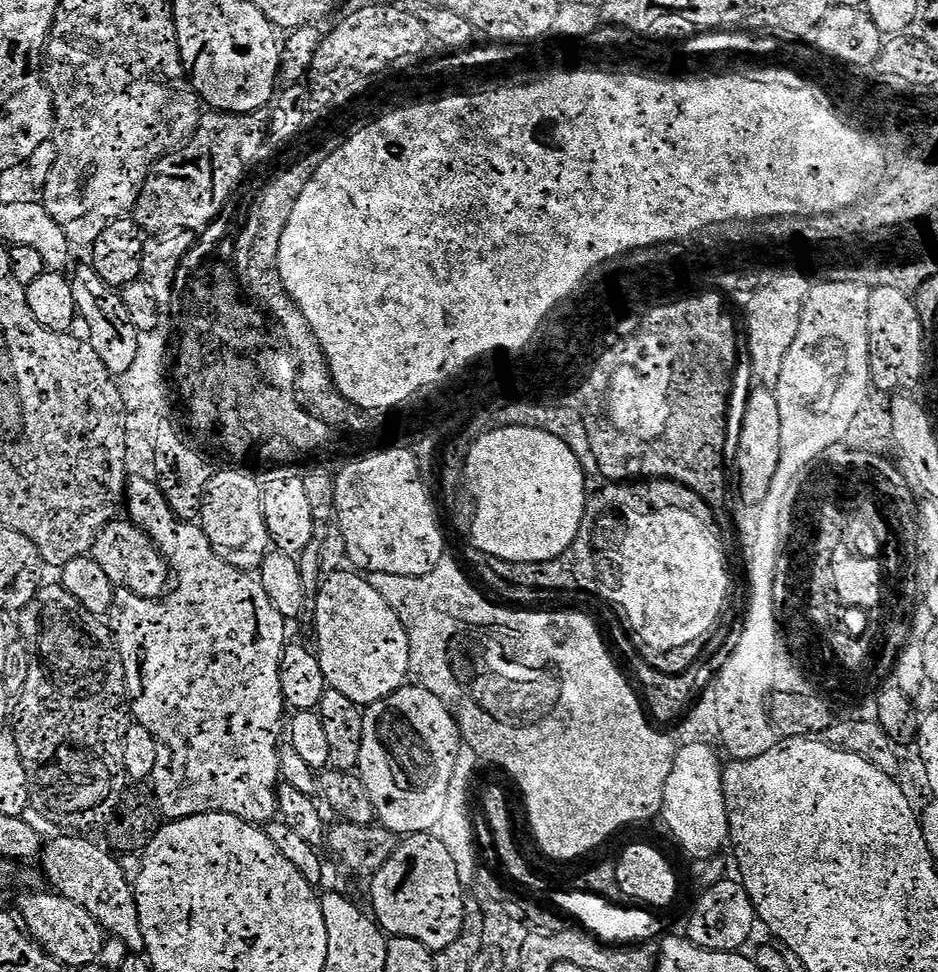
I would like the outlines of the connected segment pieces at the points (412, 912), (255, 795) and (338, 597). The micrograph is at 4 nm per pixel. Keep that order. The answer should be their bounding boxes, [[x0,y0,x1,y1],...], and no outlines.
[[371,834,466,954],[114,475,286,826],[314,571,410,706]]

